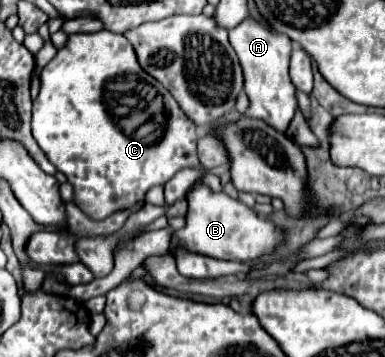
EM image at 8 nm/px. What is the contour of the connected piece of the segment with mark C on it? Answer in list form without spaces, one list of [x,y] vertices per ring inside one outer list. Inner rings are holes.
[[[108,29],[96,33],[74,33],[68,43],[40,73],[40,93],[32,109],[32,133],[52,165],[74,185],[76,205],[92,219],[100,221],[118,209],[142,201],[152,185],[166,183],[180,169],[208,171],[196,155],[196,125],[184,115],[172,95],[156,83],[136,61],[134,47],[124,35]]]

